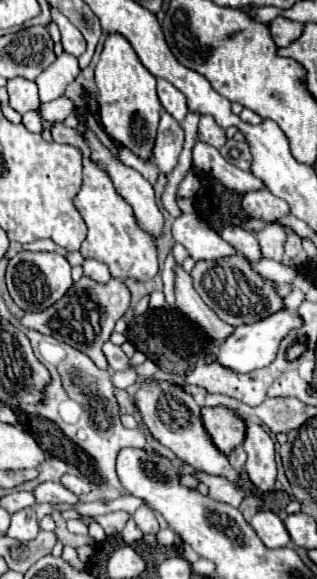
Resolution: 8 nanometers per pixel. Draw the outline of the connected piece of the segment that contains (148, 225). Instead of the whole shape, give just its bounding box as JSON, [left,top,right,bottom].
[84,130,162,236]

